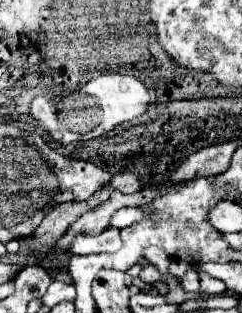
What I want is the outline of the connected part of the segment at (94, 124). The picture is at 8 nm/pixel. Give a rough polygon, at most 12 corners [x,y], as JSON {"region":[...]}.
{"region":[[103,73],[31,115],[55,141],[97,139],[147,113],[131,75]]}

